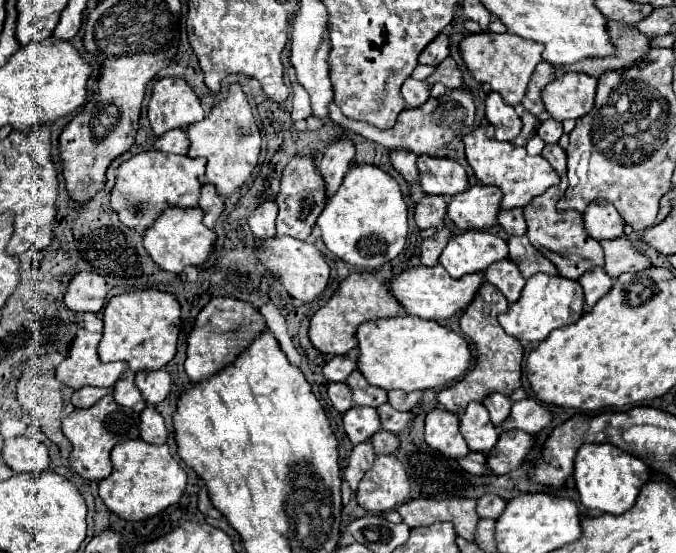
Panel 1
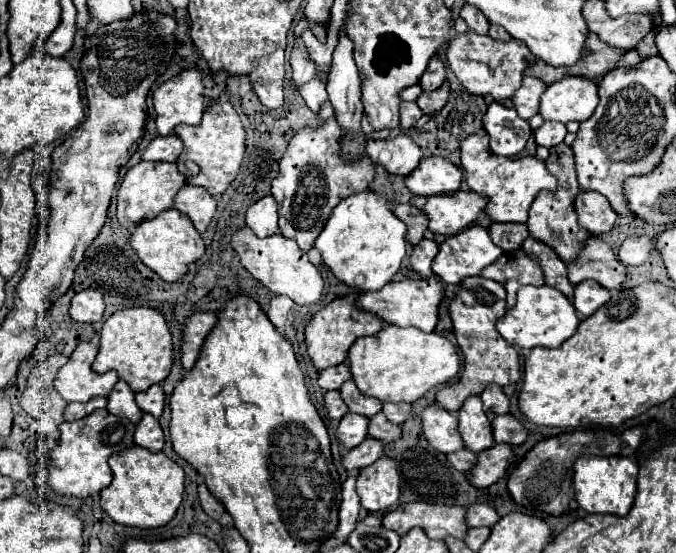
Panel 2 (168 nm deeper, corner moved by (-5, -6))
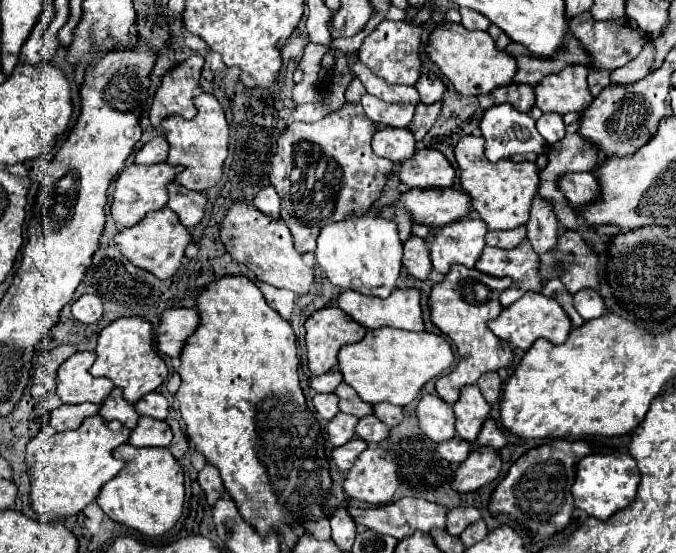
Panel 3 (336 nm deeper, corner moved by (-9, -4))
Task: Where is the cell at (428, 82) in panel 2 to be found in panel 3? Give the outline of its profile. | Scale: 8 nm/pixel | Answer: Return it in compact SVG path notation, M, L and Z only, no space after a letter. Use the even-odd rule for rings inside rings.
M433 71L429 73L423 73L417 81L417 91L421 95L421 101L423 103L435 103L435 101L441 101L443 97L443 91L445 91L445 85L441 81L439 75L435 75Z

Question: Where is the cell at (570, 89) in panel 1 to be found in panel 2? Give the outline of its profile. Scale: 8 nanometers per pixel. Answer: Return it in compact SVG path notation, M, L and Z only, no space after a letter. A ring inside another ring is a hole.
M563 77L547 85L539 113L545 121L585 121L599 103L597 85L587 77Z

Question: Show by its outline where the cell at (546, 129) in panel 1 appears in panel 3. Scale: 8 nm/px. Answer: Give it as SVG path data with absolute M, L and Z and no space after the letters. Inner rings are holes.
M545 113L537 121L537 131L543 135L543 139L553 145L565 137L565 123L563 117L557 113Z

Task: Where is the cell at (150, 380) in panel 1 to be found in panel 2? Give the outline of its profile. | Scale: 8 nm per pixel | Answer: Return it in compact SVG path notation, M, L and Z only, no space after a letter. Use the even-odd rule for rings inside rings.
M153 385L151 389L137 393L135 395L137 405L143 413L151 413L153 417L159 417L163 413L163 405L165 405L165 393L161 389L161 385Z

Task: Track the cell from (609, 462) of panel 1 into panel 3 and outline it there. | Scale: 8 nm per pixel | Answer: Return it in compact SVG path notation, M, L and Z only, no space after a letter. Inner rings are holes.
M593 453L579 461L577 465L577 479L571 487L575 505L587 515L595 519L609 519L619 509L625 509L633 503L637 495L637 485L641 481L637 461L629 453Z

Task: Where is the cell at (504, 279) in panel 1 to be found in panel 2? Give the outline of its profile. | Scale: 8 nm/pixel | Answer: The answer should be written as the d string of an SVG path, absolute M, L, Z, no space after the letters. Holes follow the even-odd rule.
M517 249L513 253L503 253L493 265L487 265L481 271L481 275L501 283L507 289L507 307L509 309L515 305L515 295L517 295L519 287L523 287L523 285L539 287L545 283L543 269L523 249Z

